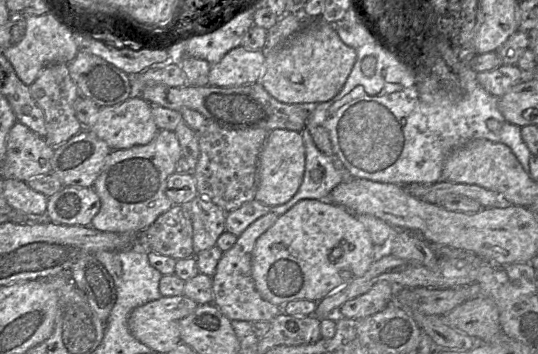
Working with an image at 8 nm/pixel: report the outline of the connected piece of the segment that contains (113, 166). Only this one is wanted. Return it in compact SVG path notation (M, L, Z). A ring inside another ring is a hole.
M159 130L155 138L146 145L137 145L128 149L112 150L92 188L101 201L98 213L93 217L91 226L100 231L118 234L140 234L161 214L173 205L167 197L166 183L168 177L175 172L177 162L182 157L181 147L174 131Z

